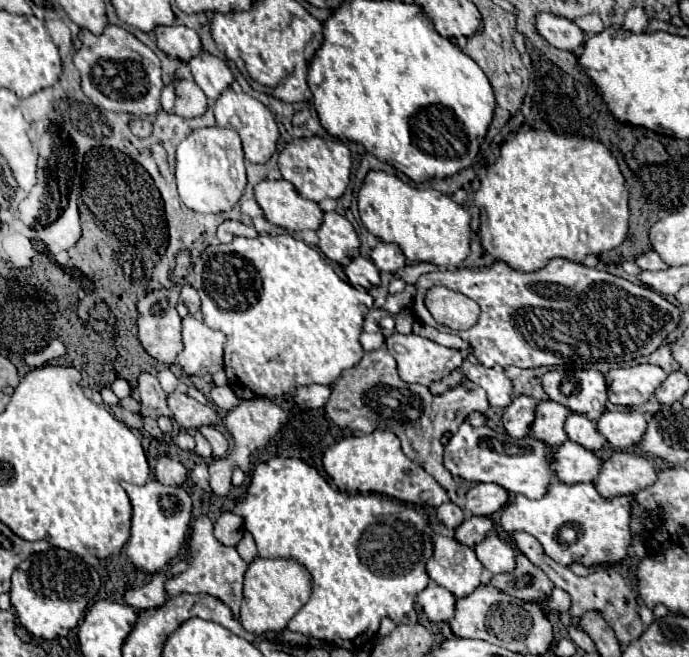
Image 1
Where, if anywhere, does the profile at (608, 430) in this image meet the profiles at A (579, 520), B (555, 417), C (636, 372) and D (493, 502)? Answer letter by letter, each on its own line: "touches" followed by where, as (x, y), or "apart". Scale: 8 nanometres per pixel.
A: apart
B: apart
C: touches (630, 407)
D: apart

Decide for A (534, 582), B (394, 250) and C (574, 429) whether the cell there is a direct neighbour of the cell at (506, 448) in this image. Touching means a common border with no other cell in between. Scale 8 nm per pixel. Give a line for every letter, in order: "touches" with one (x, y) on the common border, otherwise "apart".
A: apart
B: apart
C: apart

